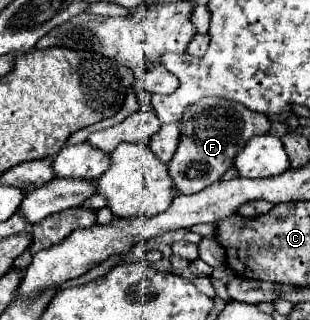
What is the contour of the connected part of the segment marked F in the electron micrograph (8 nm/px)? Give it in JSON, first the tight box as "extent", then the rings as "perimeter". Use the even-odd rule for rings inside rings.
{"extent":[167,98,271,194],"perimeter":[[[201,98],[193,102],[183,118],[179,120],[179,146],[167,164],[169,176],[175,184],[175,192],[181,194],[195,194],[203,188],[221,180],[221,176],[233,166],[235,156],[243,150],[243,146],[257,134],[267,134],[271,122],[265,114],[255,114],[247,110],[247,106],[239,102],[231,102],[227,98]]]}

